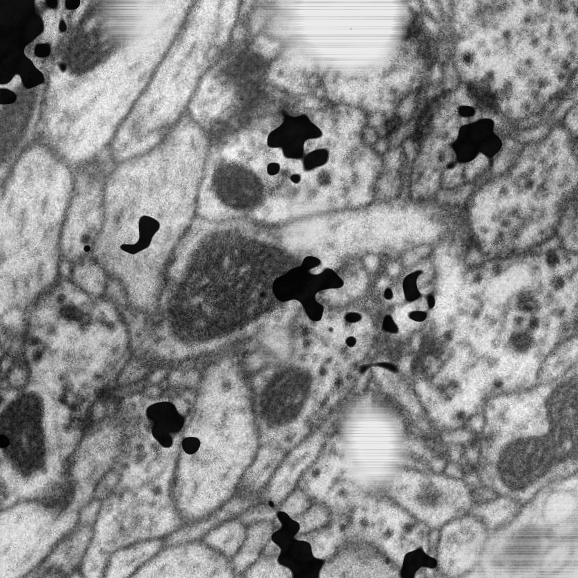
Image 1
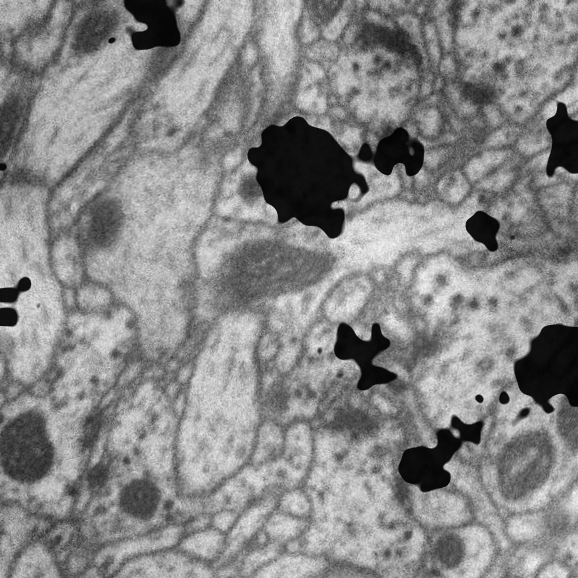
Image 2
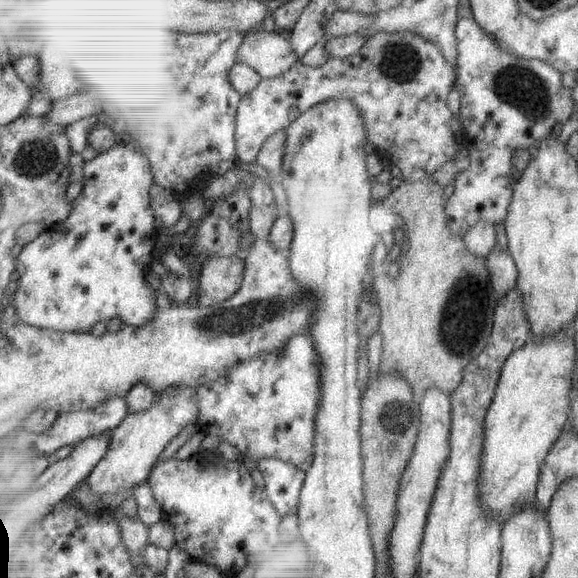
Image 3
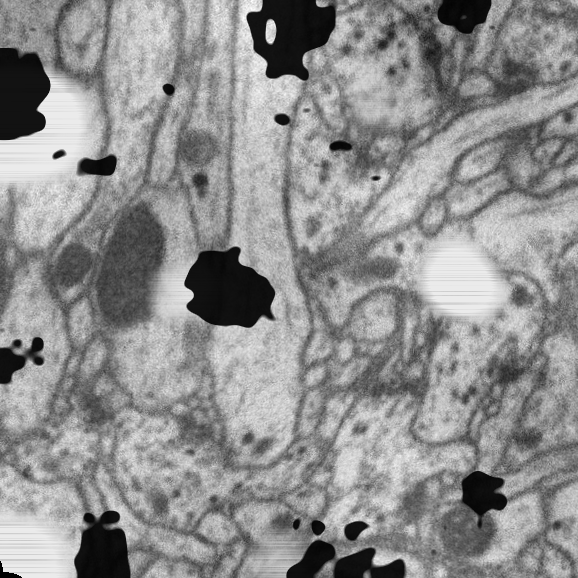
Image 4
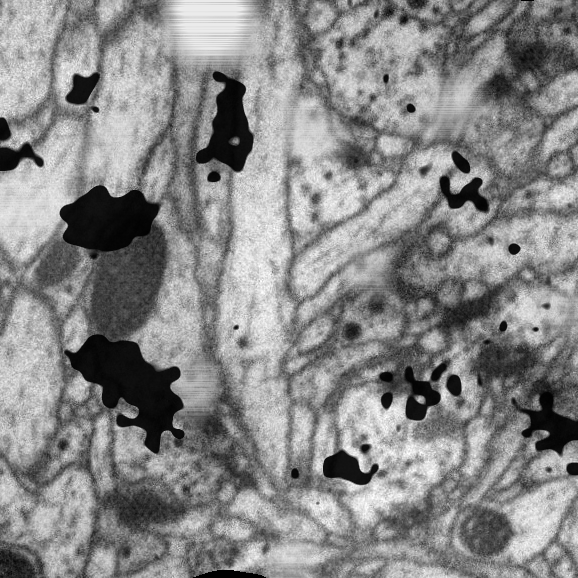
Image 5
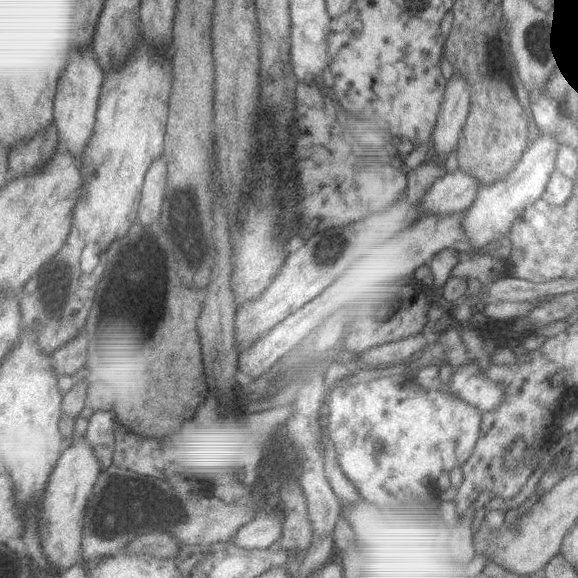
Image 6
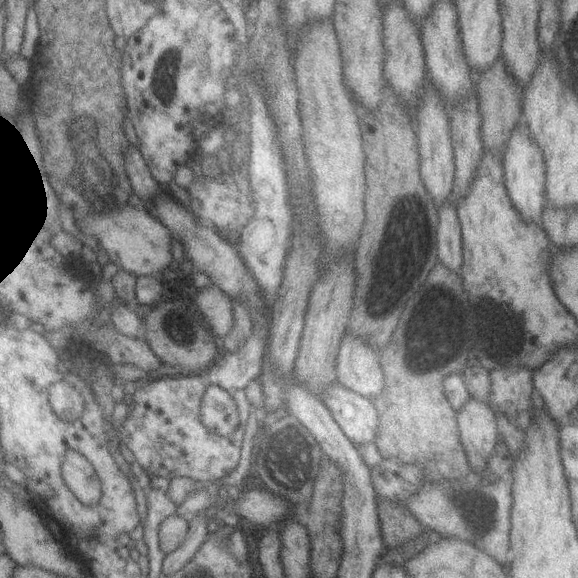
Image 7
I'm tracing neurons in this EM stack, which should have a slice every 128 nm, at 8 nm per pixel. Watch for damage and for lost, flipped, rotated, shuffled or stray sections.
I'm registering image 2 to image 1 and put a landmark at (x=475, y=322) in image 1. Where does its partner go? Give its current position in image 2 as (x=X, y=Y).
(x=484, y=314)

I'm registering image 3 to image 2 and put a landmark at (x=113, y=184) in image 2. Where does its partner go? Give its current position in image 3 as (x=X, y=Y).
(x=467, y=370)

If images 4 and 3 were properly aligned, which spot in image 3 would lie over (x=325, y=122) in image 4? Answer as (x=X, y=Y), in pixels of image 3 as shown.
(x=273, y=456)

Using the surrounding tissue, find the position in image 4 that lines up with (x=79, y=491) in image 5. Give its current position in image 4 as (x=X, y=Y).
(x=85, y=486)

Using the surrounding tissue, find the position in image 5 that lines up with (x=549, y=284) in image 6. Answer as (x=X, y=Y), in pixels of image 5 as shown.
(x=541, y=282)

